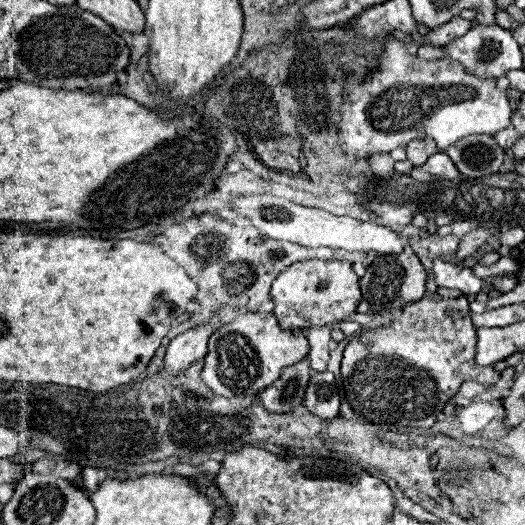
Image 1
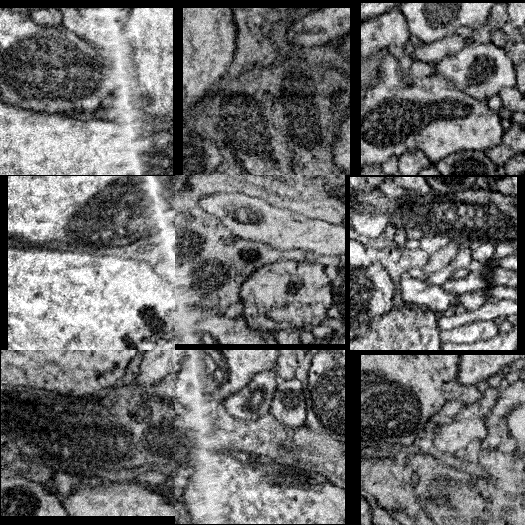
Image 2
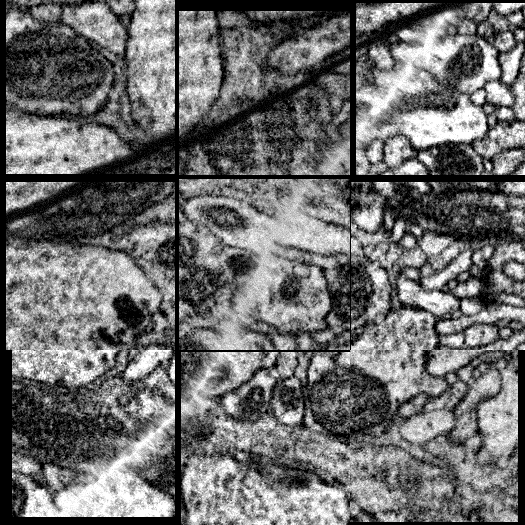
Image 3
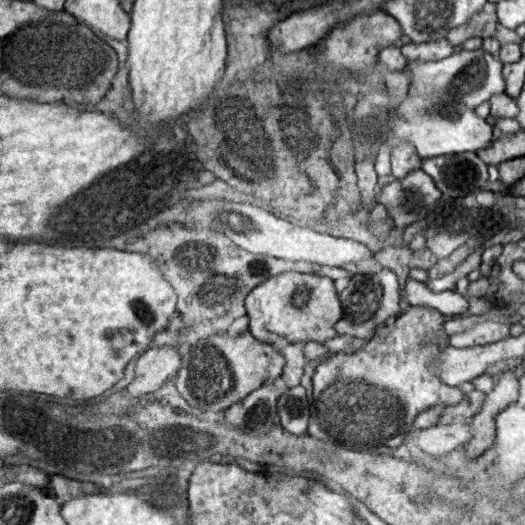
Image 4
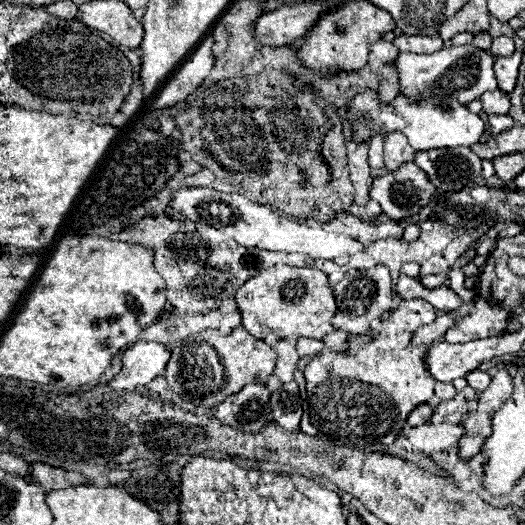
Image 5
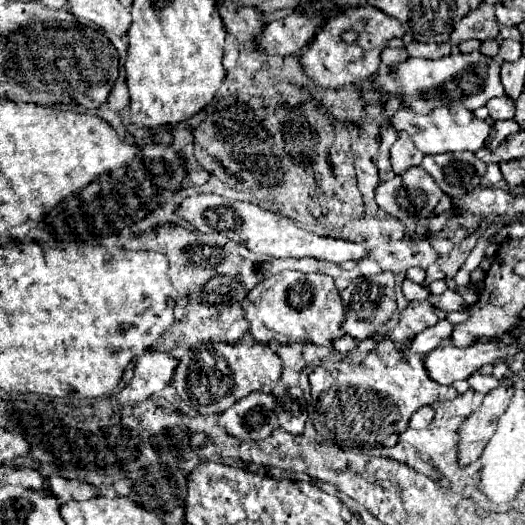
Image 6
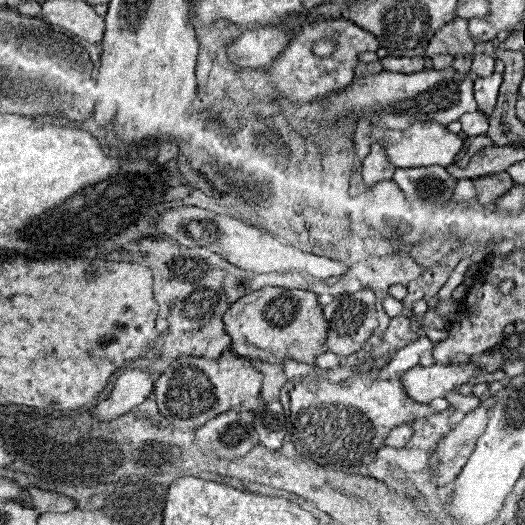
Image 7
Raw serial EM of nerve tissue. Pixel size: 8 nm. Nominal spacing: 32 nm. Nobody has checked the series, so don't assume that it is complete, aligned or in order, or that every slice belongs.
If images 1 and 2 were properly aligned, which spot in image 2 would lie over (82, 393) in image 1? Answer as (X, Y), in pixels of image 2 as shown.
(57, 398)

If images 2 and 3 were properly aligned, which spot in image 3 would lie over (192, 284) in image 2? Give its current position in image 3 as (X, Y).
(183, 293)

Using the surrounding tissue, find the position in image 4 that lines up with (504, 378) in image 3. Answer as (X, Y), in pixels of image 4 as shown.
(523, 386)

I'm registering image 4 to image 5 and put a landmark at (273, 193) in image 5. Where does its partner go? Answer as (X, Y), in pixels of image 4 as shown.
(283, 201)

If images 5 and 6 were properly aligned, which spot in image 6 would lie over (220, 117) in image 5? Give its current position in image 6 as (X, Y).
(231, 126)

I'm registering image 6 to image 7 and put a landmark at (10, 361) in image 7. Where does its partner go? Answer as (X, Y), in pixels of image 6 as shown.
(29, 350)

